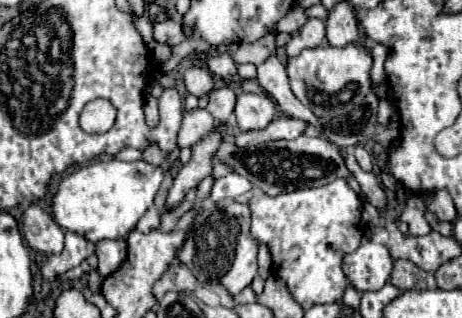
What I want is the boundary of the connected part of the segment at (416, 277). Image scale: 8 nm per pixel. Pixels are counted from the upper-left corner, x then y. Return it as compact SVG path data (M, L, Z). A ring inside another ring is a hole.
M397 259L393 273L391 273L391 283L401 291L425 291L427 289L427 273L419 267L415 267L411 261Z

